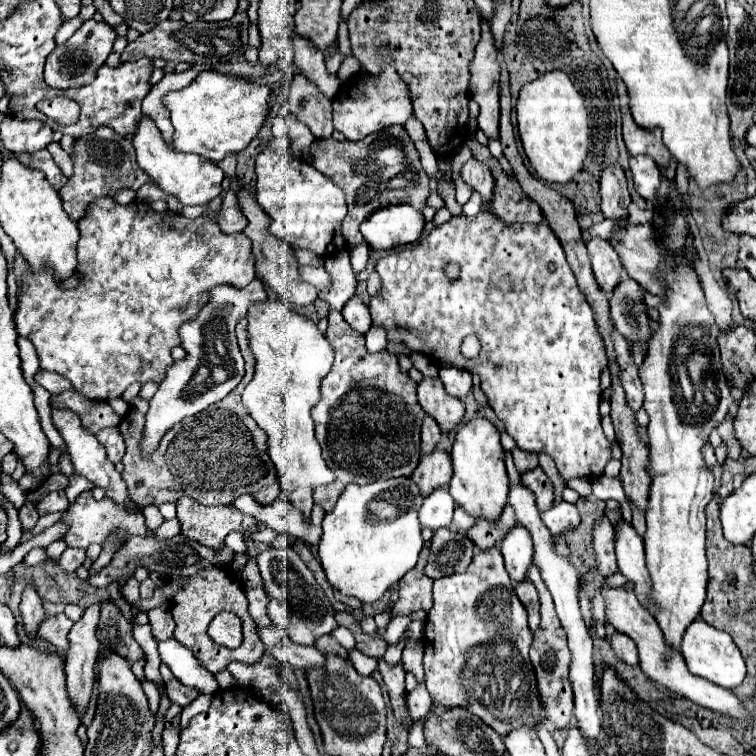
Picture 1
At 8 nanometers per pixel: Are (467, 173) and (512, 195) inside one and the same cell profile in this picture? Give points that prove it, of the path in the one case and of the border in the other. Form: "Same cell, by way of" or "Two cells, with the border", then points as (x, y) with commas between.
Two cells, with the border (487, 203), (490, 200), (492, 200), (493, 191), (495, 190), (495, 176), (492, 174), (492, 171), (489, 168)

